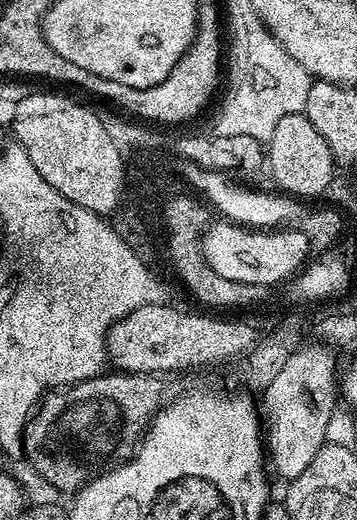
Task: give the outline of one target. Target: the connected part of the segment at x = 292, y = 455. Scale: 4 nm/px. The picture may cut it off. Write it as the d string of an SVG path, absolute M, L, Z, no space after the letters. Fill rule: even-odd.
M321 342L306 343L295 354L292 354L282 367L273 383L263 391L261 410L265 423L265 442L269 453L269 464L286 481L291 481L309 468L310 461L320 451L329 438L335 411L339 406L339 367L335 353L328 345Z

